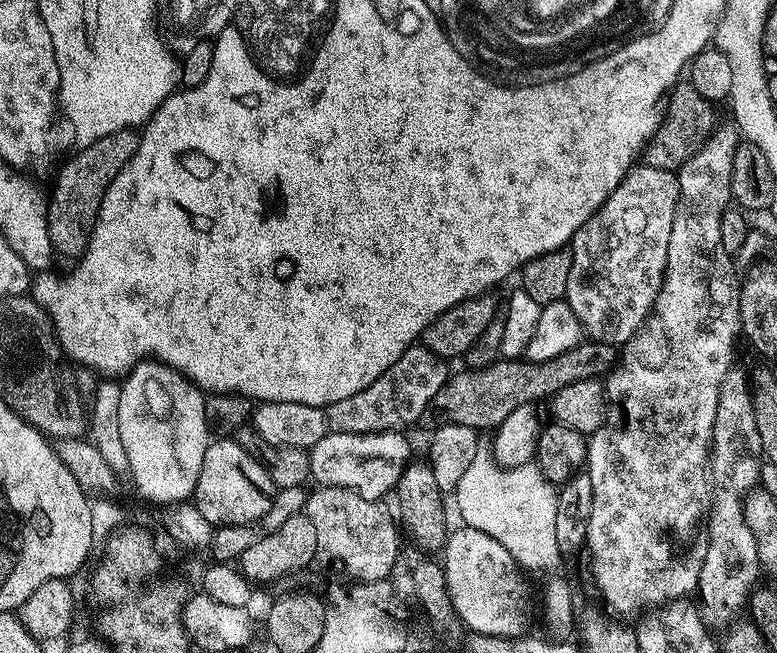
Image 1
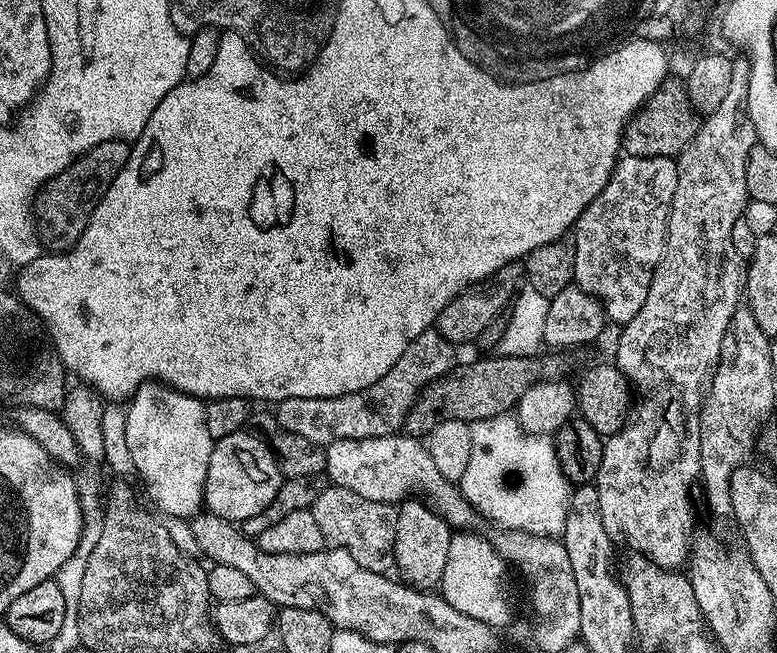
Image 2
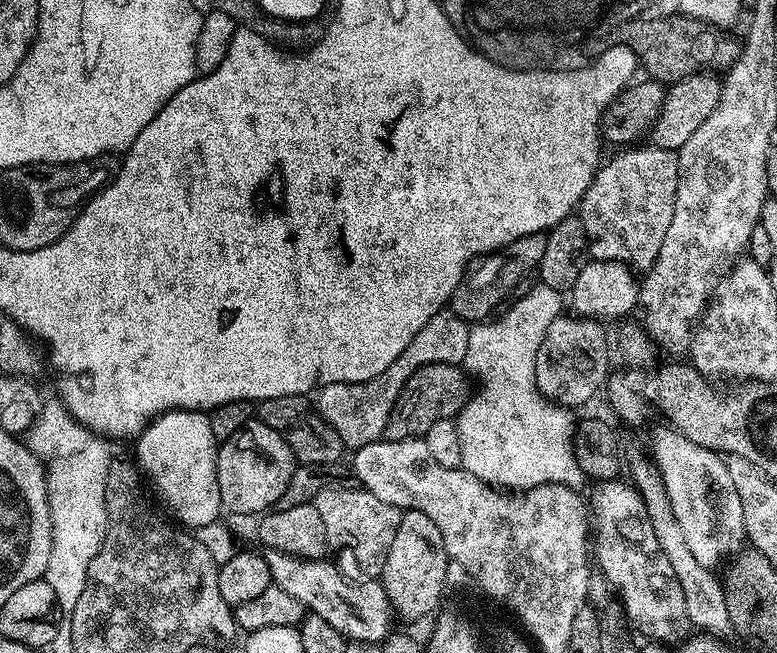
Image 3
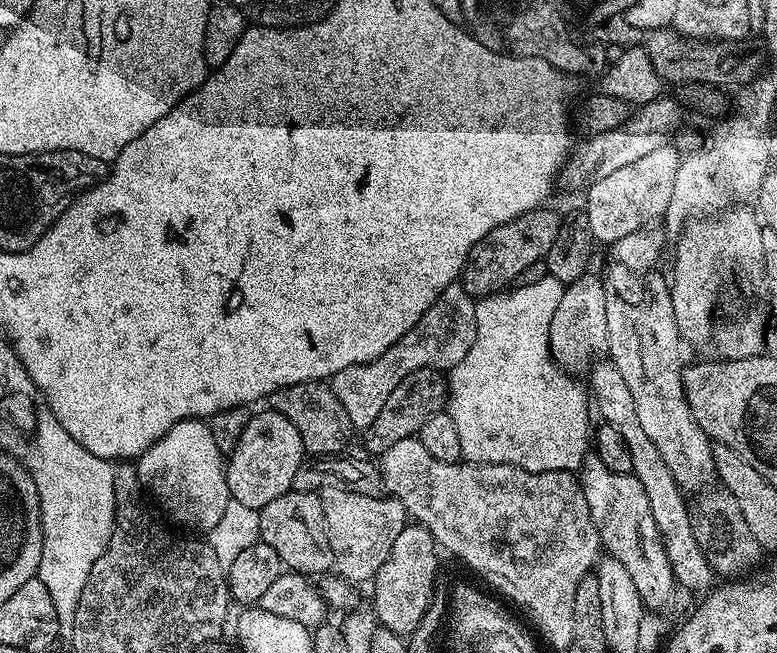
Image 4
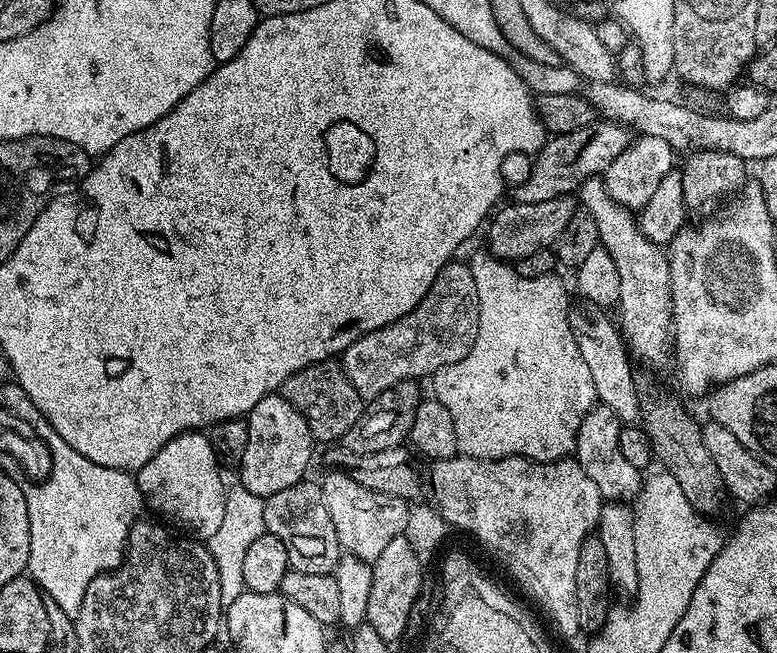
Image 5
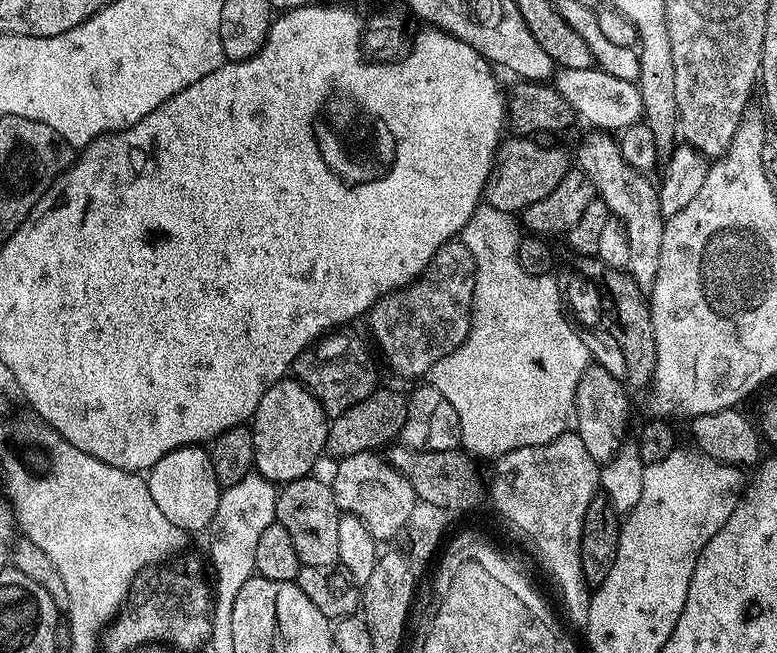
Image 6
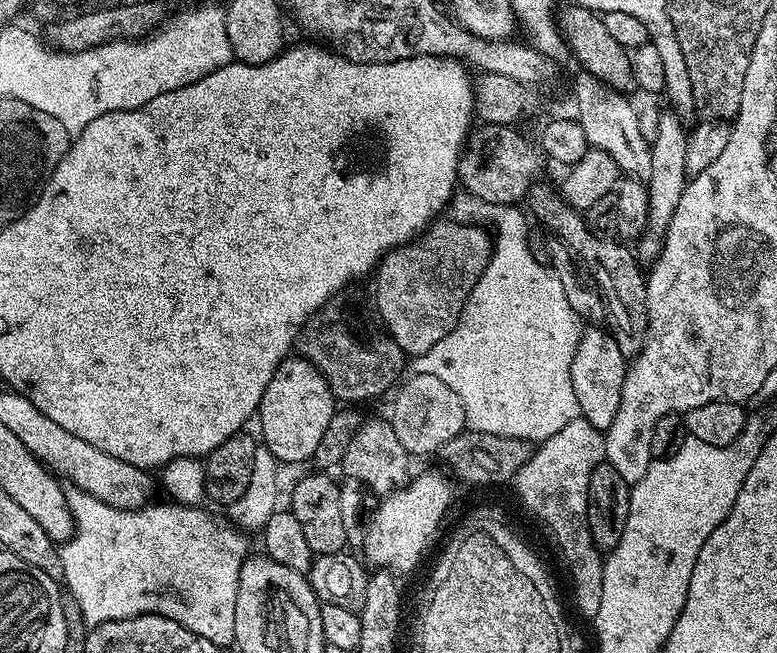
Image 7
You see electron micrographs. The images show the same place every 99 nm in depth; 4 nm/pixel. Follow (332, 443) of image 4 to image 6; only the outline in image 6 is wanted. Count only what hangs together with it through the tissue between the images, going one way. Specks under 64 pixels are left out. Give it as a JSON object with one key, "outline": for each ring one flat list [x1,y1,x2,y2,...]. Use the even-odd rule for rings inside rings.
{"outline":[[336,330,325,335,315,345,314,351,303,352,292,363,291,371,303,383,314,385,320,404,329,417,342,414,350,406,367,400,377,391,376,368,372,365,372,356,368,353,367,346,358,337,351,336,348,330]]}

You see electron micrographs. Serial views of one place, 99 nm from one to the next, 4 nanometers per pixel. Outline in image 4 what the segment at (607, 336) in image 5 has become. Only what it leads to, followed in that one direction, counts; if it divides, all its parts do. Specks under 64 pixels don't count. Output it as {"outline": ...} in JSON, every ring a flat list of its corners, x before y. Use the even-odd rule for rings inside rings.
{"outline":[[602,360,595,363,589,369,588,389,592,397,593,405,598,410,605,423,612,424,622,438,626,439,626,446,629,447,632,474,642,483,646,496,650,501,650,510,660,536,663,538,663,546,667,552,667,558,671,563,672,575,677,580,679,587,683,586,692,591,707,593,714,584,714,573,705,560,705,554,697,542,694,520,691,511,686,508,685,495,674,482,662,454,655,449,654,442,643,432,643,427,638,422,638,414,635,413,634,398,623,381,622,374,609,361]]}

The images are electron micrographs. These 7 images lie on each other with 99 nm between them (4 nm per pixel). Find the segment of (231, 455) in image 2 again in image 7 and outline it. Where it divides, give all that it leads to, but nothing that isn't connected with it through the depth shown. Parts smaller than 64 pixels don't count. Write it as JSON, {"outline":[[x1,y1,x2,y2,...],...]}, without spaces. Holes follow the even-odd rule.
{"outline":[[289,358,280,363,278,370,274,370,274,378,270,378,266,394,262,394,258,409,259,439,281,465,311,461,314,450,318,450,322,433,326,426,330,426,330,418,337,410,336,397,332,395,326,378,312,361]]}

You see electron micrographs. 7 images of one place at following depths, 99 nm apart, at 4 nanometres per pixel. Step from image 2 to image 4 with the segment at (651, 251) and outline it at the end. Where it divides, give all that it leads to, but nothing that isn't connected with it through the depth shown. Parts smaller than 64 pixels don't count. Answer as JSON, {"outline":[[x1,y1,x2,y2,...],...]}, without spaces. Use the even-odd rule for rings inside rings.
{"outline":[[669,143,590,185,586,189,586,211,593,241,601,240,605,246,611,246,616,240,626,238,626,234,655,225,659,221,656,219,663,217,670,206,681,159,681,153]]}

